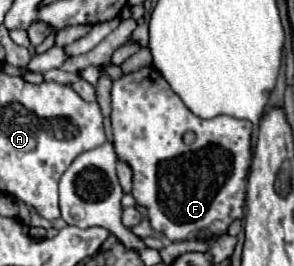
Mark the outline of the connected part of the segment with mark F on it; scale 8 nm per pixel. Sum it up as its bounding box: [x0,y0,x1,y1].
[111,65,253,241]

